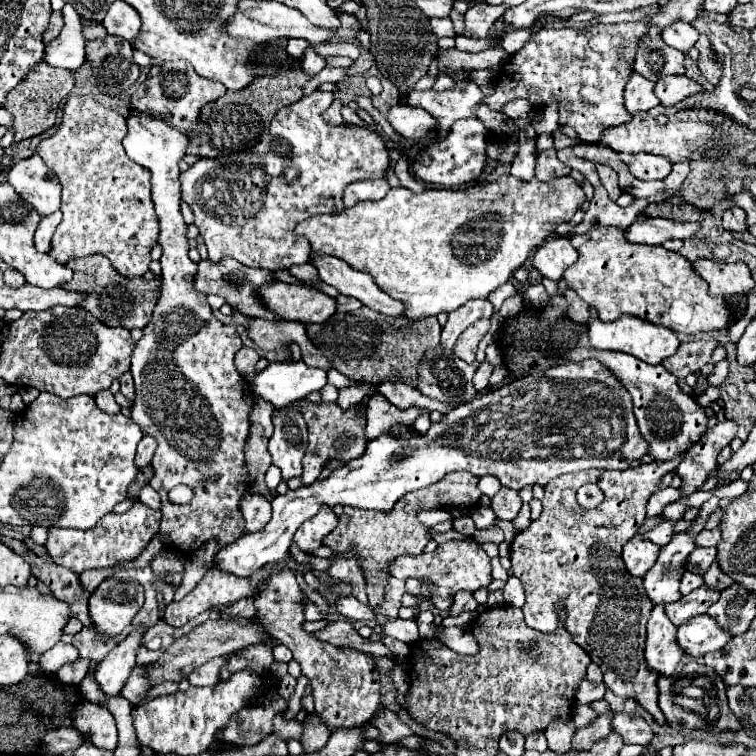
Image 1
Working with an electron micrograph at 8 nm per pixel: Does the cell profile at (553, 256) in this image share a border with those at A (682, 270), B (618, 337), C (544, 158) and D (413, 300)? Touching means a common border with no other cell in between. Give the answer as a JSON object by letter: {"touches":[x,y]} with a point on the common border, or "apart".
{"A":{"touches":[571,264]},"B":"apart","C":"apart","D":{"touches":[541,244]}}

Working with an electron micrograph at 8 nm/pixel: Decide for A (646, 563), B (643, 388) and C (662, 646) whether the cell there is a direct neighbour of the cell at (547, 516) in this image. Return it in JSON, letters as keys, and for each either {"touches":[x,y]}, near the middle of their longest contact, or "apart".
{"A":{"touches":[623,561]},"B":{"touches":[670,458]},"C":{"touches":[644,645]}}

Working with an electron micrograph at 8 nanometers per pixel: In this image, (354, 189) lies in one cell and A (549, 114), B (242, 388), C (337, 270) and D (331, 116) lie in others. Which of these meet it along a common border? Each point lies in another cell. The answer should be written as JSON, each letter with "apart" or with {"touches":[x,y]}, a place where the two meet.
{"A":"apart","B":"apart","C":"apart","D":"apart"}

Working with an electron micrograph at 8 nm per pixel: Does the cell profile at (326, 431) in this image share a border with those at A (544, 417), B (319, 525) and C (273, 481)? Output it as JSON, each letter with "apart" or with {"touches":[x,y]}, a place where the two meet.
{"A":{"touches":[358,456]},"B":"apart","C":"apart"}

